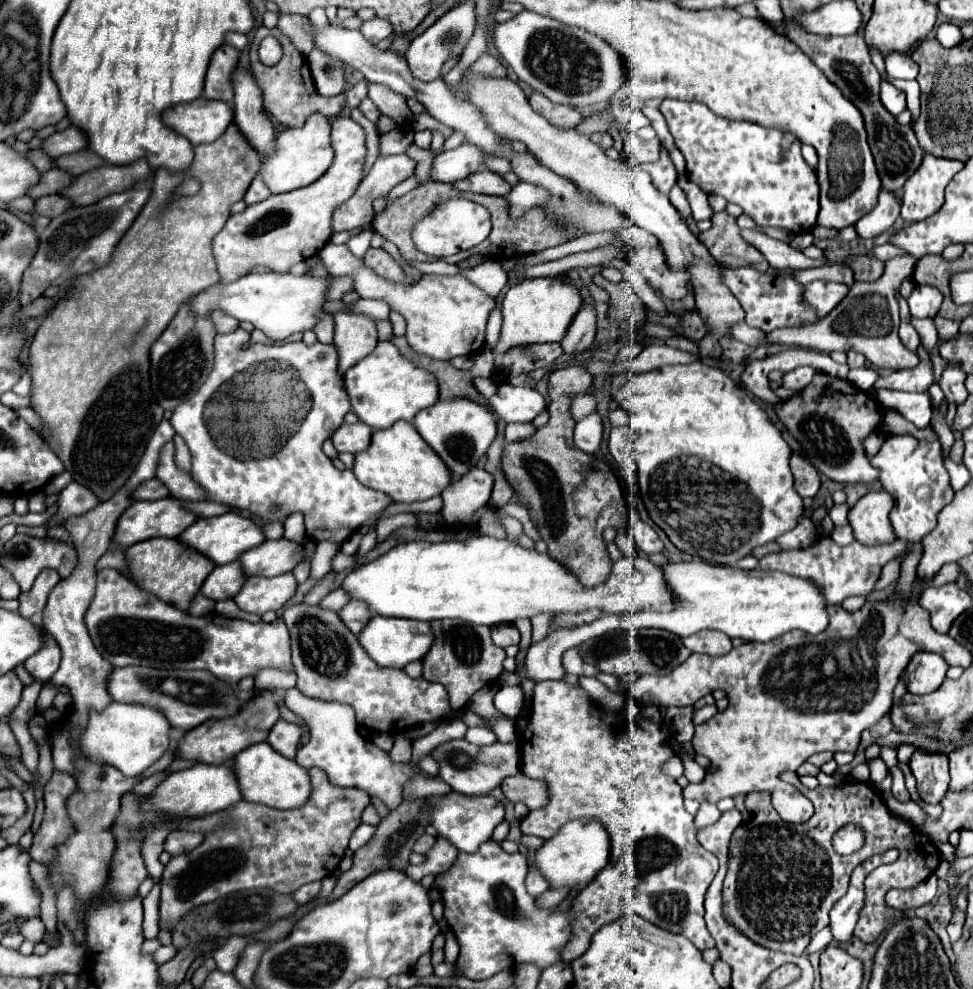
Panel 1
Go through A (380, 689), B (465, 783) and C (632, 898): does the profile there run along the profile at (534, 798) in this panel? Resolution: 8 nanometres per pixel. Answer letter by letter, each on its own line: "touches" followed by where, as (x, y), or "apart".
A: apart
B: touches (508, 776)
C: touches (542, 782)

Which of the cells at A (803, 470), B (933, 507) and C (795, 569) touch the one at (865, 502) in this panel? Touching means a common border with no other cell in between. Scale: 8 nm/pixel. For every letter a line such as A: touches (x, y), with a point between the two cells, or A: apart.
A: apart
B: touches (890, 511)
C: touches (875, 544)

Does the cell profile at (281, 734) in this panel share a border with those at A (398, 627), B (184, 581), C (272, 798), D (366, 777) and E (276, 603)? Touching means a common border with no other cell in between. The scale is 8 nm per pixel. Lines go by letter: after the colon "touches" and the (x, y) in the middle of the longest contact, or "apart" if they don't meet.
A: apart
B: apart
C: touches (278, 751)
D: touches (296, 752)
E: apart

